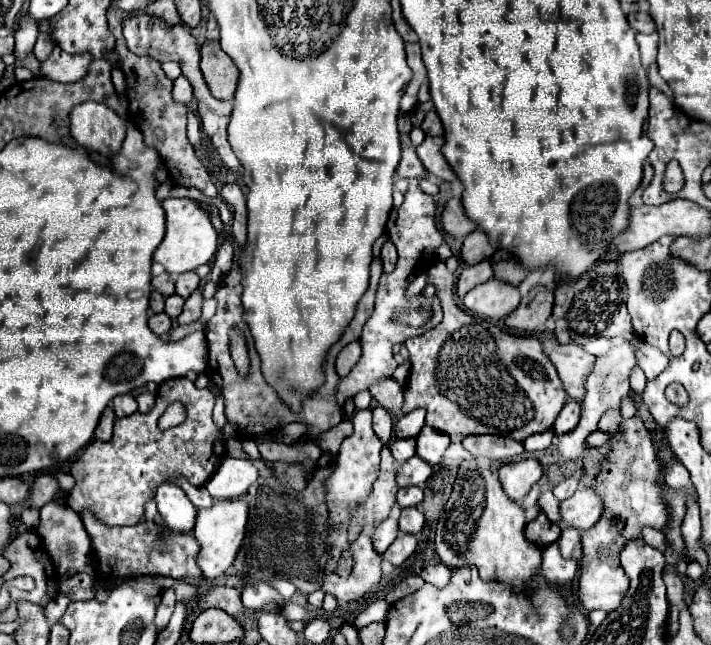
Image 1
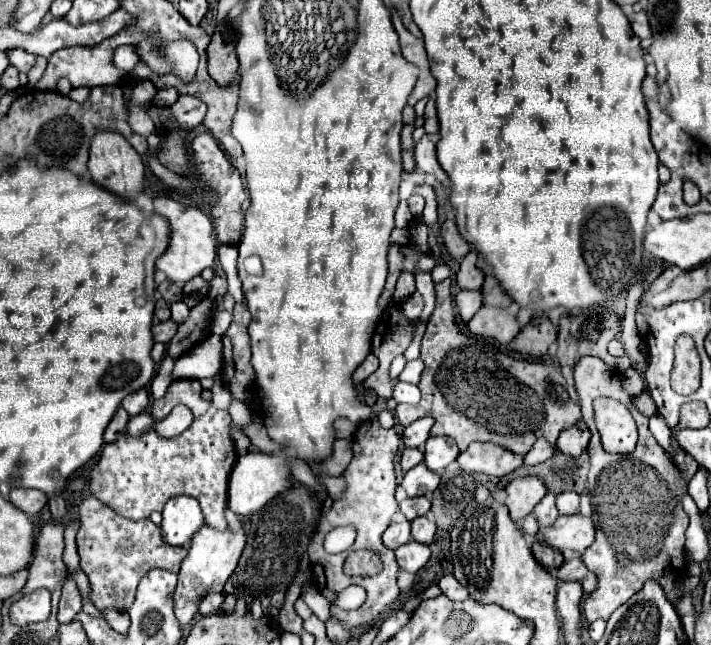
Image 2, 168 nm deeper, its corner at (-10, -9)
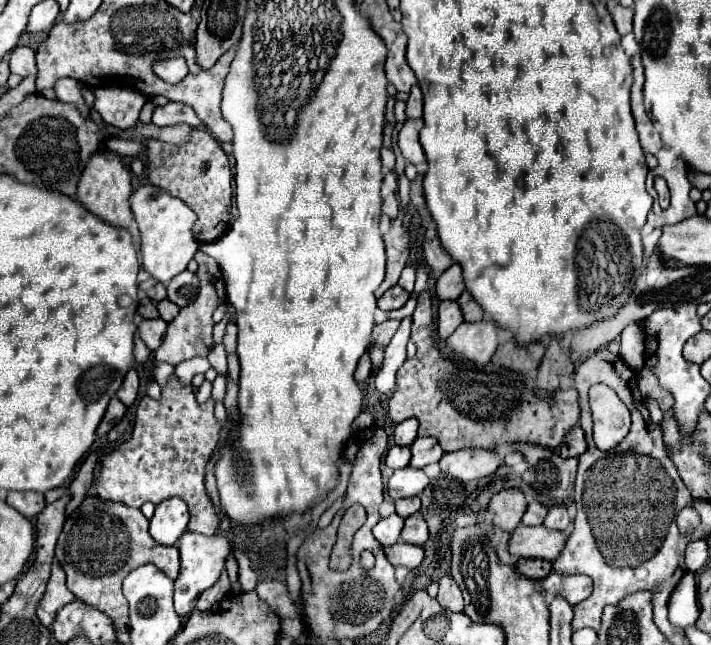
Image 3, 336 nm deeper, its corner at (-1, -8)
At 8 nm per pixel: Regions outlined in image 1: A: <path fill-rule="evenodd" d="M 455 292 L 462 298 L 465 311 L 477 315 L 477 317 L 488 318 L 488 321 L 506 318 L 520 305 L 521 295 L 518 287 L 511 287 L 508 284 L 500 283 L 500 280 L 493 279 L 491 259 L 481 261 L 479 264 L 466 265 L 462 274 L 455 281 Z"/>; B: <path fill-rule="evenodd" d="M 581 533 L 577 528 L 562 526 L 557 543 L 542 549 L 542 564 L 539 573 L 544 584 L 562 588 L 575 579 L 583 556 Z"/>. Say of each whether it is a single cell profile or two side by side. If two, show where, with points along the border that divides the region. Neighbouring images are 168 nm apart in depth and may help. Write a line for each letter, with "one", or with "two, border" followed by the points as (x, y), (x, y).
A: two, border (492, 279), (480, 283), (462, 299)
B: two, border (557, 543), (556, 547), (563, 557), (574, 559), (578, 563)

